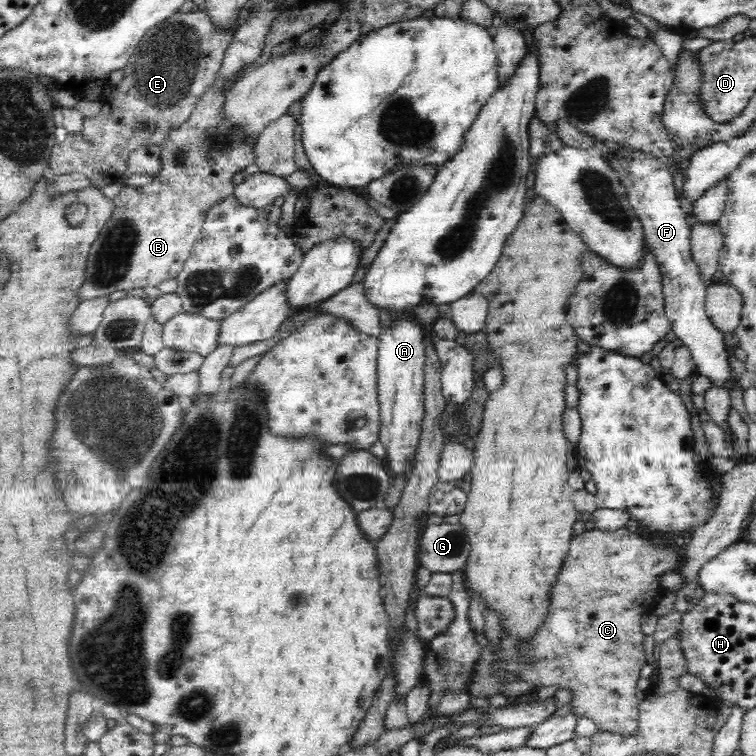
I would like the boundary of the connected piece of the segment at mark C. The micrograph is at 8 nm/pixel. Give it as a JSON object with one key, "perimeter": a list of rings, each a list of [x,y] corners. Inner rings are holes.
{"perimeter":[[[624,527],[615,531],[604,532],[601,530],[597,530],[596,528],[582,531],[579,534],[572,534],[572,538],[570,538],[568,552],[566,552],[566,558],[564,558],[564,562],[562,562],[562,568],[560,568],[560,572],[558,576],[556,576],[556,580],[554,580],[554,584],[551,587],[551,594],[548,596],[548,613],[544,616],[544,622],[536,628],[536,632],[532,634],[532,642],[530,644],[519,644],[519,642],[515,642],[515,640],[511,640],[507,634],[502,634],[497,643],[493,643],[487,636],[484,630],[482,632],[476,634],[477,643],[481,646],[481,655],[479,661],[477,662],[478,666],[476,670],[474,670],[474,678],[472,684],[469,686],[469,696],[476,698],[485,698],[488,699],[496,694],[502,694],[500,688],[501,683],[503,681],[498,679],[495,676],[495,663],[504,664],[506,673],[509,673],[514,677],[514,681],[524,681],[525,683],[530,683],[533,685],[534,693],[531,695],[537,695],[539,692],[539,688],[541,687],[558,687],[559,689],[569,690],[572,695],[572,700],[569,703],[570,707],[572,707],[572,713],[577,718],[587,717],[590,718],[594,723],[596,723],[599,731],[608,731],[611,732],[613,736],[626,736],[626,735],[637,735],[638,734],[638,726],[640,720],[639,714],[639,706],[640,702],[636,699],[637,693],[637,683],[639,680],[639,672],[643,666],[645,666],[648,662],[646,659],[646,655],[644,653],[644,647],[642,644],[642,638],[644,638],[644,633],[642,632],[640,626],[640,620],[642,620],[642,614],[645,614],[646,606],[644,604],[652,604],[654,600],[652,600],[652,596],[656,596],[656,594],[660,594],[660,588],[658,588],[658,576],[660,574],[664,574],[664,572],[676,571],[676,568],[680,565],[680,558],[683,558],[684,552],[678,552],[678,548],[672,548],[672,546],[658,546],[658,544],[654,544],[654,542],[650,542],[650,540],[646,540],[646,538],[642,538],[640,534],[634,534],[634,532],[628,532],[628,530]],[[524,653],[528,653],[528,655],[532,655],[530,658],[531,666],[523,664],[523,660],[521,660],[521,656]]]}

